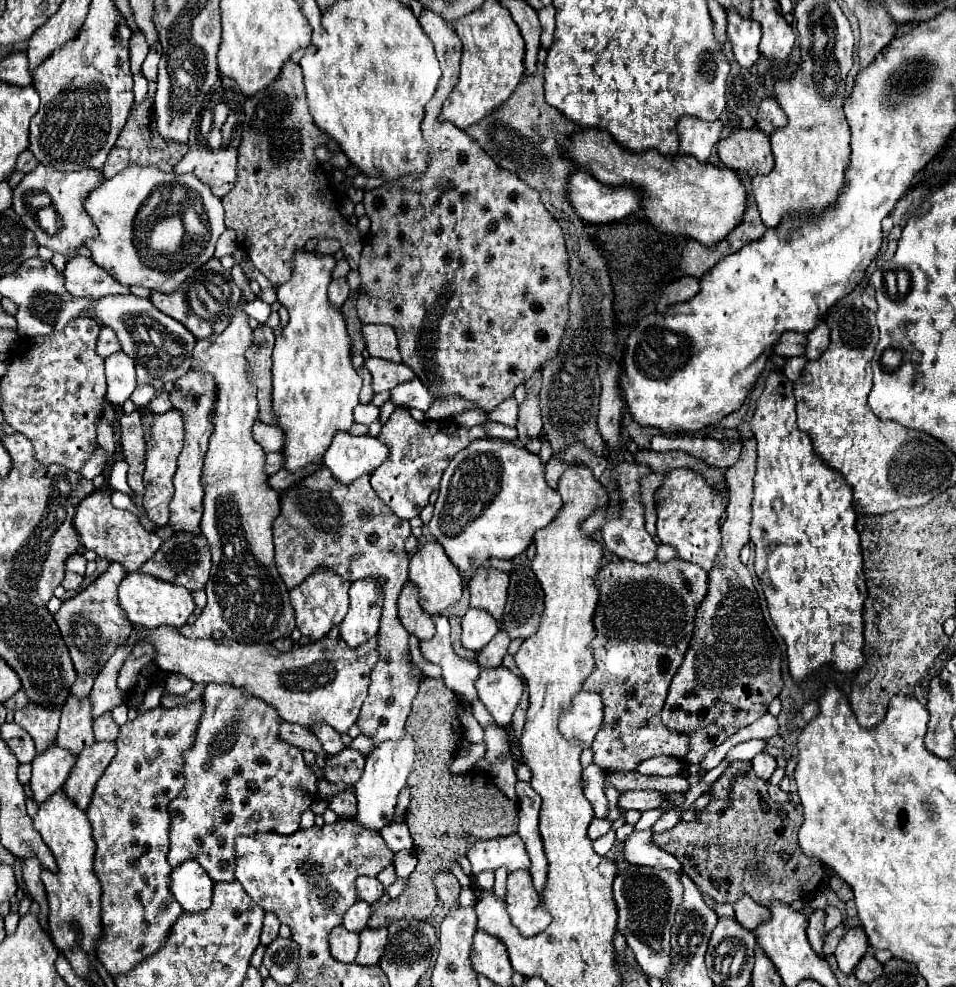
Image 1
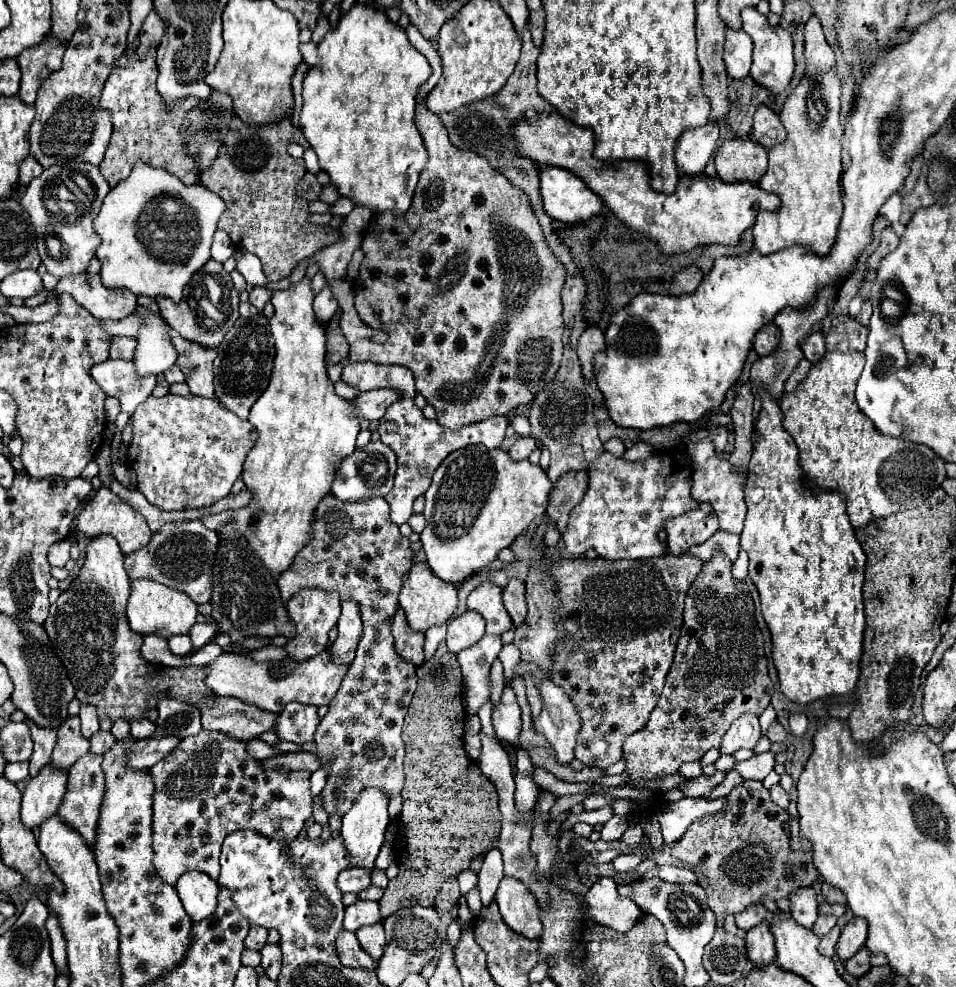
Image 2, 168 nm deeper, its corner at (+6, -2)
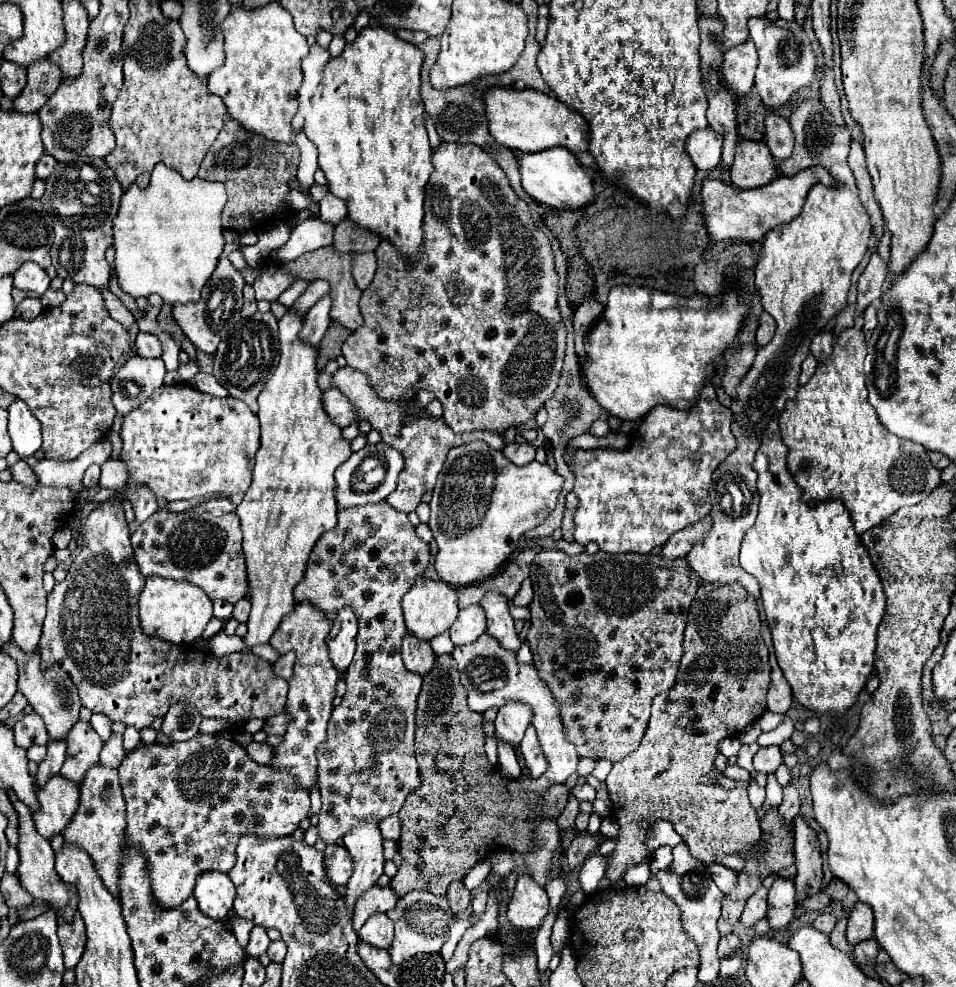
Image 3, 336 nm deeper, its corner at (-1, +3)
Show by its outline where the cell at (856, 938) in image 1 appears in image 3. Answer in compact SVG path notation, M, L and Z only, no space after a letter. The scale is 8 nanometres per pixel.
M857 902L847 924L847 940L849 944L859 944L863 940L873 938L873 910L871 906Z

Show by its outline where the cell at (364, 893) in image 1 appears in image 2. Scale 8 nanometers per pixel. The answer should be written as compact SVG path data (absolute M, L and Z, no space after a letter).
M344 869L340 875L338 875L338 881L336 881L338 889L342 893L358 893L362 889L366 889L370 885L370 875L368 871L364 869Z

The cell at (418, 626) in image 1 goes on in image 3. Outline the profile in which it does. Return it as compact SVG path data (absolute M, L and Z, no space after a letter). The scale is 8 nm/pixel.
M407 632L403 638L401 656L403 656L403 664L407 666L407 670L417 672L421 676L427 674L427 670L431 670L435 662L435 652L431 650L429 642L411 636L411 632Z

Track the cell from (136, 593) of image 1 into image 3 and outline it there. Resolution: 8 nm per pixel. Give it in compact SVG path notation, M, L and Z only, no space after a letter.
M149 576L145 588L139 594L139 620L147 636L157 636L173 644L189 644L203 634L211 618L213 606L209 596L201 588L185 580L165 580L161 576Z

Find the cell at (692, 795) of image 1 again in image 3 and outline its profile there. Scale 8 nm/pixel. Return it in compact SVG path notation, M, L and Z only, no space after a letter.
M767 746L759 748L759 752L753 758L753 766L757 772L775 772L781 764L781 750L779 746Z

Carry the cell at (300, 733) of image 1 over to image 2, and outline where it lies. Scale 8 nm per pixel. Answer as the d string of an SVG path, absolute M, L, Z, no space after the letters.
M212 699L196 705L200 709L202 727L206 731L220 731L232 739L256 739L260 733L274 727L276 715L270 711L260 711L250 703L240 703L240 699Z

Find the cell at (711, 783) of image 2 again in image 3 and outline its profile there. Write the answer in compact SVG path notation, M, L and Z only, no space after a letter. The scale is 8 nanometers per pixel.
M727 766L727 768L723 770L723 774L725 774L727 778L731 778L731 780L745 780L745 782L753 778L751 772L747 772L747 770L739 768L739 766Z

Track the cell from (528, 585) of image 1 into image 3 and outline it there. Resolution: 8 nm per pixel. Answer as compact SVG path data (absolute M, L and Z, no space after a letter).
M525 578L521 584L521 590L517 592L517 596L511 600L515 606L529 606L533 602L533 588L531 588L531 580Z

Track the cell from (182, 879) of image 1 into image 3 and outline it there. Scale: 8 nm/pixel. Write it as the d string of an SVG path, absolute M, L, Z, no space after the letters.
M203 872L197 882L193 896L199 904L199 910L215 920L225 918L227 912L233 908L235 888L227 874L223 872Z

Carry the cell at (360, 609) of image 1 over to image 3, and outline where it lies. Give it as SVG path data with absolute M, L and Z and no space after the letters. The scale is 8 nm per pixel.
M351 606L343 608L333 622L333 628L329 632L329 652L331 662L337 670L347 670L347 666L353 660L355 654L355 634L359 630L359 618Z

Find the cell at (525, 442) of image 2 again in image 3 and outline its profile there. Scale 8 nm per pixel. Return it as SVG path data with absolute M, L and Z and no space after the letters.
M513 442L513 444L509 444L505 450L503 450L503 454L513 462L513 464L517 464L517 466L523 466L523 464L529 464L531 460L535 460L535 446L531 446L531 444L517 444L517 442Z

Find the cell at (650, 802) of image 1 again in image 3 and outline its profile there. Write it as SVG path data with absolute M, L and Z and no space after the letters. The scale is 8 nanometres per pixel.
M577 784L577 786L573 788L573 794L575 794L575 798L577 798L579 802L583 802L583 800L593 802L593 800L595 800L595 788L591 788L589 784Z

